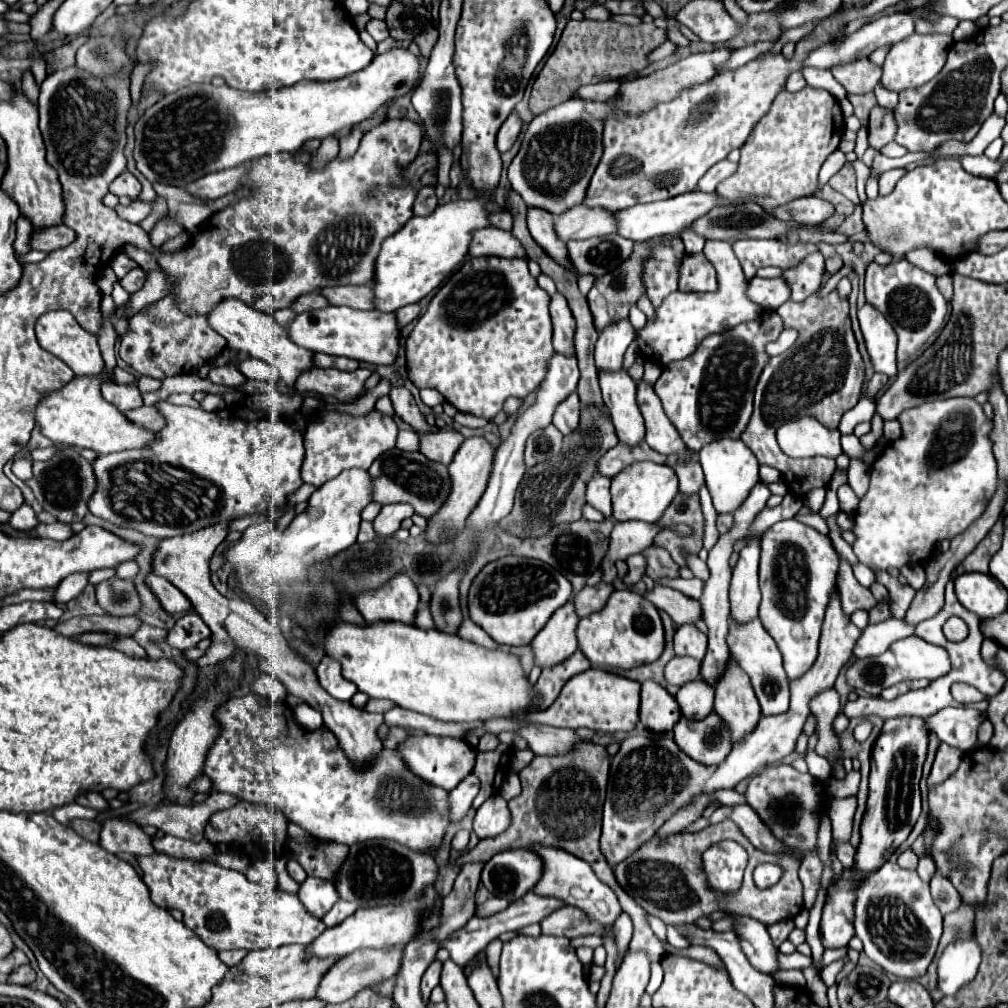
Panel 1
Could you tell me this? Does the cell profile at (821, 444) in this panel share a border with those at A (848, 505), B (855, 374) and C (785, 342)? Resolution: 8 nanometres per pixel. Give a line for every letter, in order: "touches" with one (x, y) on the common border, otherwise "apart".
A: apart
B: touches (796, 457)
C: apart

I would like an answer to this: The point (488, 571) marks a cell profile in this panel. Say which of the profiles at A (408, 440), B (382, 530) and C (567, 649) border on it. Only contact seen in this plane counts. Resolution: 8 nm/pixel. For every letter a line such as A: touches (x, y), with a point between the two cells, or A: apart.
A: apart
B: apart
C: touches (546, 621)

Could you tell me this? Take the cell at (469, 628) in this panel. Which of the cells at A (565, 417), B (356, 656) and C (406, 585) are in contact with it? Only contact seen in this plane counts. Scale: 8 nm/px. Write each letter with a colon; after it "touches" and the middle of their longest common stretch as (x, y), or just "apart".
A: apart
B: touches (476, 643)
C: apart

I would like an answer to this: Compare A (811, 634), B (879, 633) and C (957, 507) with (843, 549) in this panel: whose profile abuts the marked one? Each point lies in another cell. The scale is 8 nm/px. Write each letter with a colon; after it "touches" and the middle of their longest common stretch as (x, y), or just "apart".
A: touches (836, 551)
B: apart
C: touches (854, 553)

